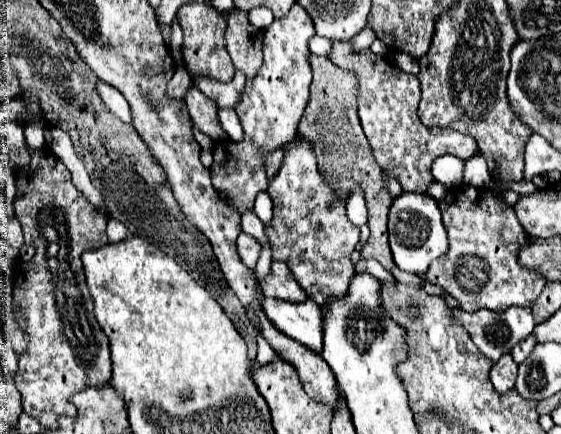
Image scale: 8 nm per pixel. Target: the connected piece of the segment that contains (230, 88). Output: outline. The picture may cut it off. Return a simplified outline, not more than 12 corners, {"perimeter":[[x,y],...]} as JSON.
{"perimeter":[[235,71],[227,85],[195,77],[195,87],[217,103],[233,109],[245,87],[245,73]]}

